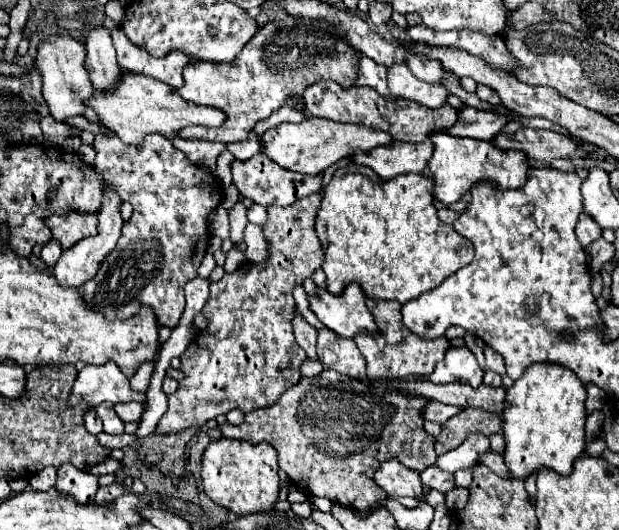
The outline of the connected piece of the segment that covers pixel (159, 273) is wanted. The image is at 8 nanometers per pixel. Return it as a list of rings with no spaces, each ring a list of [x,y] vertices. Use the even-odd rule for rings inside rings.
[[[109,133],[107,137],[97,135],[93,147],[97,151],[95,169],[103,175],[103,181],[111,181],[113,185],[117,185],[117,193],[131,203],[133,214],[123,225],[123,235],[117,247],[107,255],[107,259],[103,259],[97,275],[87,281],[85,287],[81,287],[81,291],[85,289],[85,301],[113,321],[133,317],[141,309],[141,305],[149,305],[153,307],[159,325],[173,329],[185,307],[183,287],[187,281],[197,277],[197,269],[207,253],[207,217],[221,203],[221,187],[209,171],[193,165],[187,155],[177,151],[161,135],[147,135],[147,139],[139,147],[121,143],[113,133]]]

